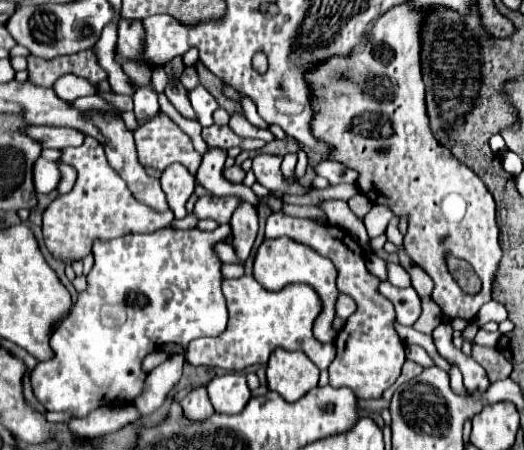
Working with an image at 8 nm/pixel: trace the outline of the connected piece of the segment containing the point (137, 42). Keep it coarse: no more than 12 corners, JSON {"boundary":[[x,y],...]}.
{"boundary":[[122,19],[116,61],[142,61],[144,29],[140,21]]}

